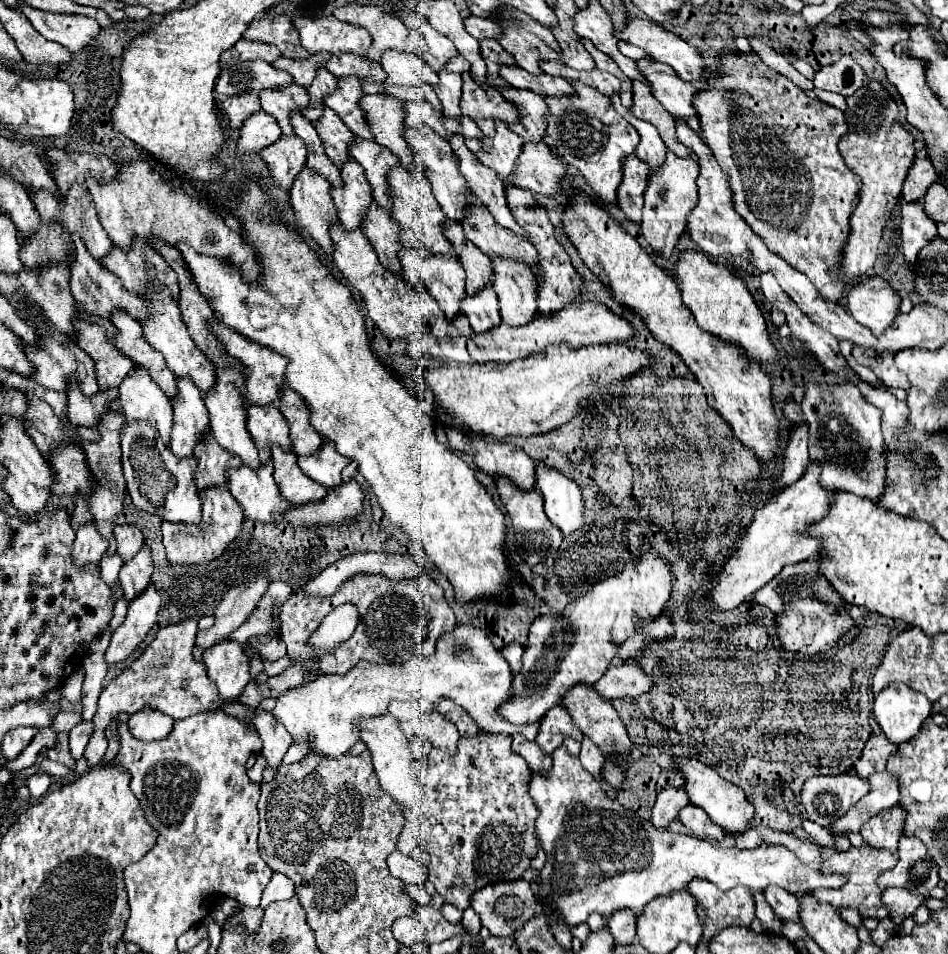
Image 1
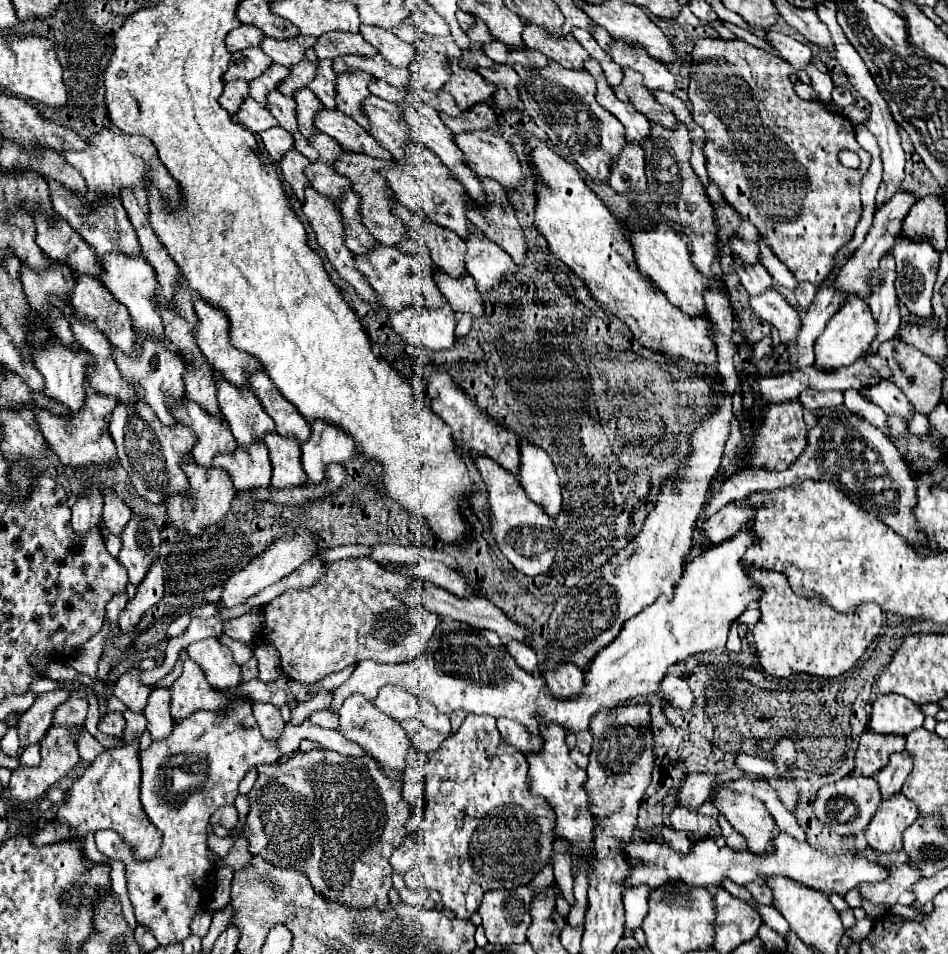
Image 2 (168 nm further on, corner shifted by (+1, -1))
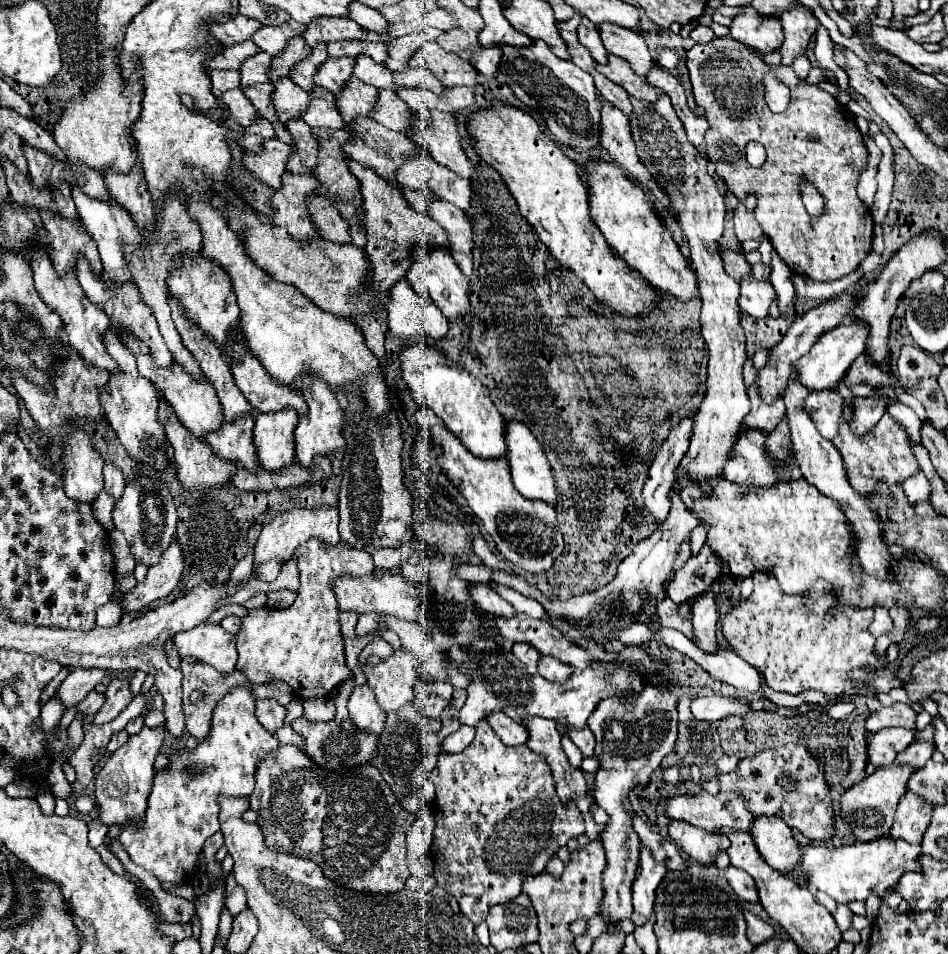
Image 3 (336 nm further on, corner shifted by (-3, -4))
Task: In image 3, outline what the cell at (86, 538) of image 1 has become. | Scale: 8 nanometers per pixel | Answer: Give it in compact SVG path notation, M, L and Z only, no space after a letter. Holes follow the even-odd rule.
M74 427L68 435L64 465L64 491L76 503L92 503L104 489L102 457L92 449L88 433Z

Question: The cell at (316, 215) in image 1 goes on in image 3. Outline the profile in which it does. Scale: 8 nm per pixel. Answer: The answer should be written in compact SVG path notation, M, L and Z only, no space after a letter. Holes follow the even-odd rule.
M268 139L264 145L264 151L260 155L246 153L244 163L260 181L270 185L272 189L280 189L280 185L284 185L282 175L288 171L286 163L290 155L292 155L290 145L276 139Z

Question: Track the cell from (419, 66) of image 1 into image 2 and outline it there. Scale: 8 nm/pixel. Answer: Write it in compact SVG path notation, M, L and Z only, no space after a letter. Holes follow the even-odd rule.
M362 24L360 26L360 34L378 48L378 52L394 66L400 68L408 68L408 62L412 62L412 58L416 56L414 46L402 42L394 32L384 30L380 26L370 26L370 24Z

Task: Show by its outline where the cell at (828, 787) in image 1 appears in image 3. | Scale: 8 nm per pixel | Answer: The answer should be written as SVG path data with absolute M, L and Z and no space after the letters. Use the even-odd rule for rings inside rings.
M890 765L884 769L876 769L872 775L864 777L860 783L852 785L850 789L846 789L842 793L840 817L850 827L856 841L872 841L876 837L888 835L892 819L894 819L894 809L898 805L898 799L906 791L906 783L908 783L910 775L912 775L910 767Z

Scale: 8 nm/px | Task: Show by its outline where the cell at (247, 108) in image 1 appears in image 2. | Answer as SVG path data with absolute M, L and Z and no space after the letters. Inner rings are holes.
M232 80L232 82L224 82L224 92L218 98L218 102L228 110L228 114L234 116L244 96L248 96L248 82L246 80Z

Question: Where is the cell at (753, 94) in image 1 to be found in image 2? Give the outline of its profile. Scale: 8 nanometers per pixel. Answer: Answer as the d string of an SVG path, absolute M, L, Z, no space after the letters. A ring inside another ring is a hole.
M700 38L694 44L692 50L692 66L690 66L690 88L688 88L688 98L692 102L692 116L696 118L696 124L700 124L706 132L706 142L704 142L704 156L706 156L706 168L708 168L708 176L710 180L714 180L718 184L718 188L722 190L724 200L748 222L752 222L760 236L770 244L770 248L774 250L774 254L780 258L780 262L784 262L788 266L788 270L796 276L798 282L812 282L812 284L820 284L832 270L832 260L834 254L840 246L844 246L848 240L852 240L854 236L854 228L862 216L862 200L860 200L860 182L870 166L870 154L866 150L860 148L860 144L856 142L854 136L854 124L840 112L832 110L828 104L820 102L820 100L802 100L796 92L792 82L788 80L790 74L790 66L780 60L778 56L760 50L756 46L750 46L742 40L722 40L722 38ZM846 148L846 150L854 150L860 156L860 168L850 170L844 168L838 162L838 152Z

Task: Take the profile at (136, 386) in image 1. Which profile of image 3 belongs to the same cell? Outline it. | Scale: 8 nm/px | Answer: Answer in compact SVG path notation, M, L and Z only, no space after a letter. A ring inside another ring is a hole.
M32 247L28 253L28 259L30 259L32 271L34 271L34 283L36 283L40 297L64 321L70 349L76 351L84 359L84 363L88 363L88 365L94 365L98 369L106 369L108 373L120 373L120 369L116 369L116 363L112 361L112 357L108 357L108 351L104 349L104 333L108 331L108 317L98 305L94 305L92 301L88 301L88 297L84 297L84 291L78 285L76 273L72 271L64 279L60 279L56 269L52 267L52 261L48 259L48 255L40 247Z

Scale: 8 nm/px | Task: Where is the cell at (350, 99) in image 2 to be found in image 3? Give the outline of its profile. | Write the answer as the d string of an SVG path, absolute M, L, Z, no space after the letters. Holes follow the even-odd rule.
M340 57L340 59L328 59L318 71L316 71L316 85L328 89L336 97L342 93L344 85L352 77L352 65L356 61L352 57Z

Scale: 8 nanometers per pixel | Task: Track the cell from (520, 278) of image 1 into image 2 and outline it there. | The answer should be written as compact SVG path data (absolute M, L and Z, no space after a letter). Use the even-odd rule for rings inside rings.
M468 224L466 248L464 264L468 274L476 280L480 294L488 294L490 288L494 288L494 284L498 284L516 266L508 254L498 250L498 246L484 238L484 234L480 234L472 224Z

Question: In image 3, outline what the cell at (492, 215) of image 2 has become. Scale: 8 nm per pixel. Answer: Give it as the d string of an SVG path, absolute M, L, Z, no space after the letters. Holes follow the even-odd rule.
M430 157L408 159L398 171L398 183L402 187L428 189L436 193L442 201L452 201L462 211L468 211L474 197L474 187L470 179L456 175Z

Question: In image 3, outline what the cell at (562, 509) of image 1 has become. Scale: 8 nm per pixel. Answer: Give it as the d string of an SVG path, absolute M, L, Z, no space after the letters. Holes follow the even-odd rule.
M510 421L508 429L506 429L506 443L508 443L508 455L506 455L506 459L510 463L512 481L514 481L516 489L522 493L522 497L538 499L538 501L556 505L558 493L556 493L556 483L554 483L552 467L550 467L550 463L546 459L546 453L542 449L542 445L534 437L534 433L524 423Z

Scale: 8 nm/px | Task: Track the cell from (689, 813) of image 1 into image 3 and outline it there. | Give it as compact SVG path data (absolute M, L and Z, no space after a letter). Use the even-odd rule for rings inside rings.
M672 821L668 825L668 833L682 851L692 859L702 859L704 863L712 861L718 849L726 849L730 845L728 837L722 833L708 833L686 821Z

